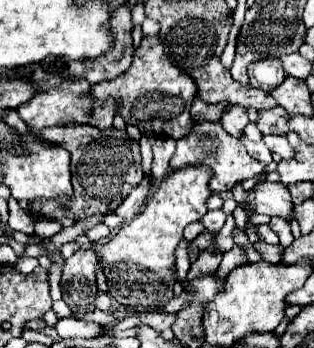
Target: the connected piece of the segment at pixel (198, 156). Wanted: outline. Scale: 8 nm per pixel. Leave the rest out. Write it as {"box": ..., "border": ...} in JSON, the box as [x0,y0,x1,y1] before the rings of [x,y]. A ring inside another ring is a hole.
{"box":[171,121,265,193],"border":[[[205,121],[205,123],[199,123],[195,125],[195,129],[177,141],[177,151],[171,159],[171,169],[183,169],[183,167],[199,167],[199,165],[205,165],[213,171],[213,177],[211,177],[211,191],[213,193],[223,193],[223,191],[229,191],[237,181],[245,181],[245,179],[253,179],[255,175],[259,175],[265,167],[265,163],[261,161],[255,161],[243,147],[241,139],[229,135],[221,123],[211,123],[211,121]]]}

